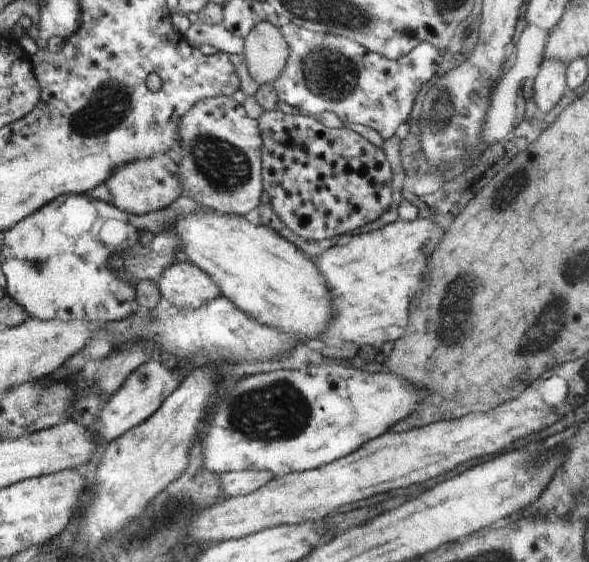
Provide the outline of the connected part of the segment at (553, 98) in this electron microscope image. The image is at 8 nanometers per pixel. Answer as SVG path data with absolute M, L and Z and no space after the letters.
M543 59L534 77L531 114L545 114L565 96L567 89L567 65L561 60Z

